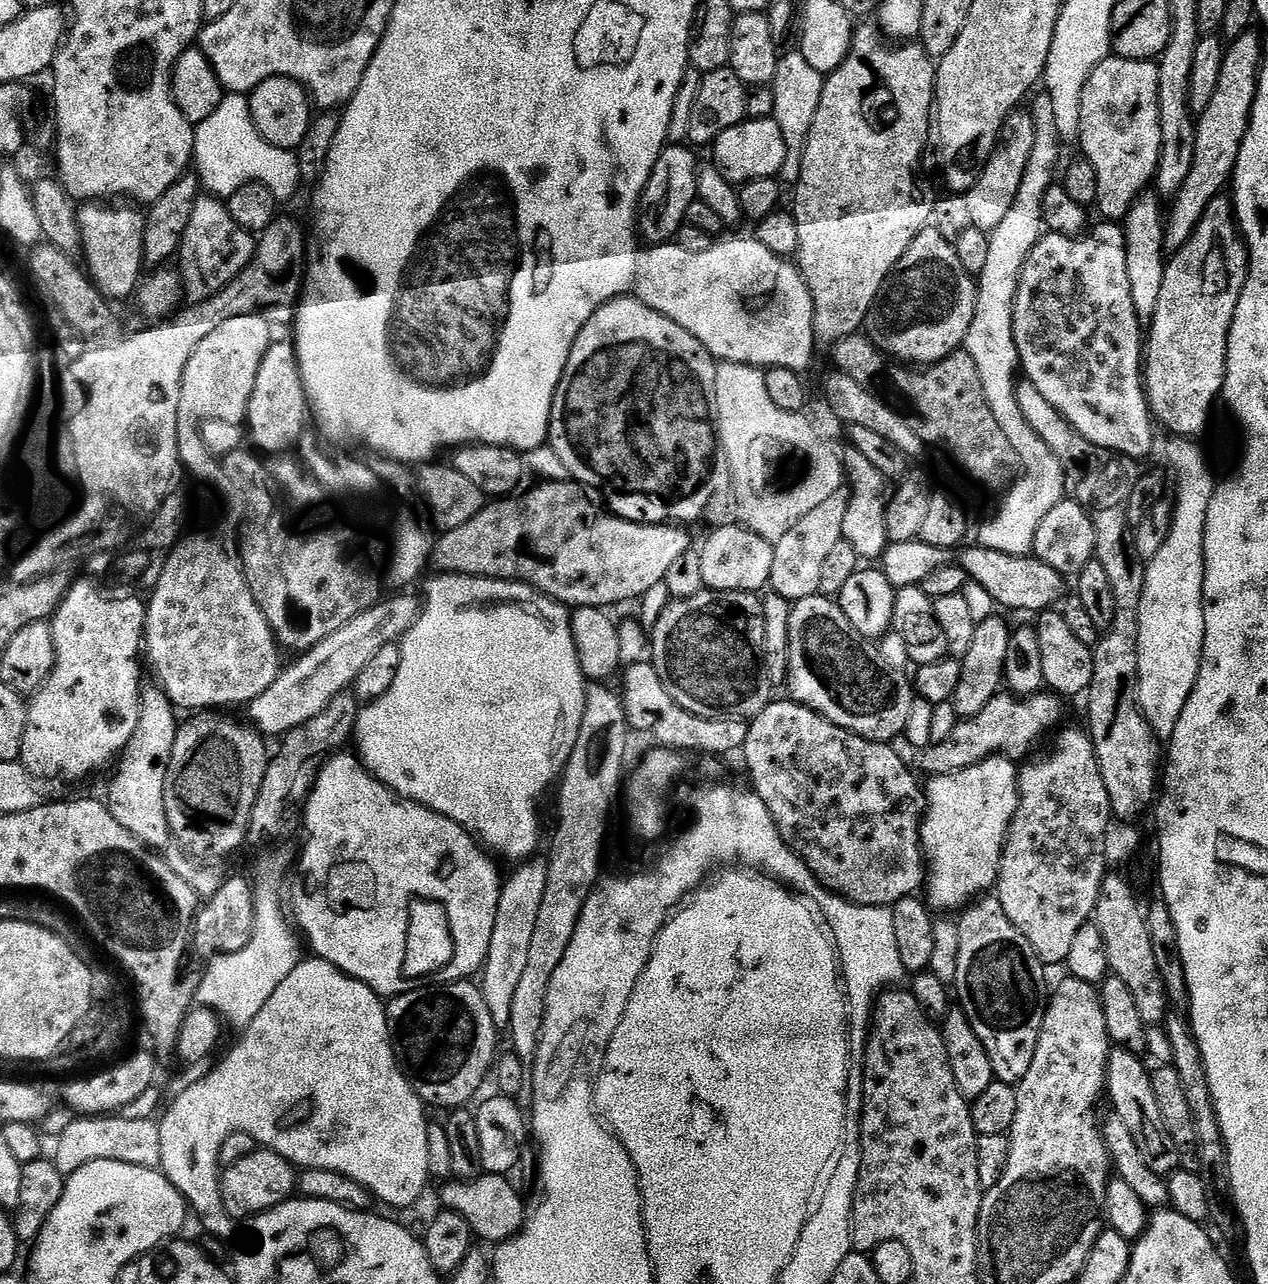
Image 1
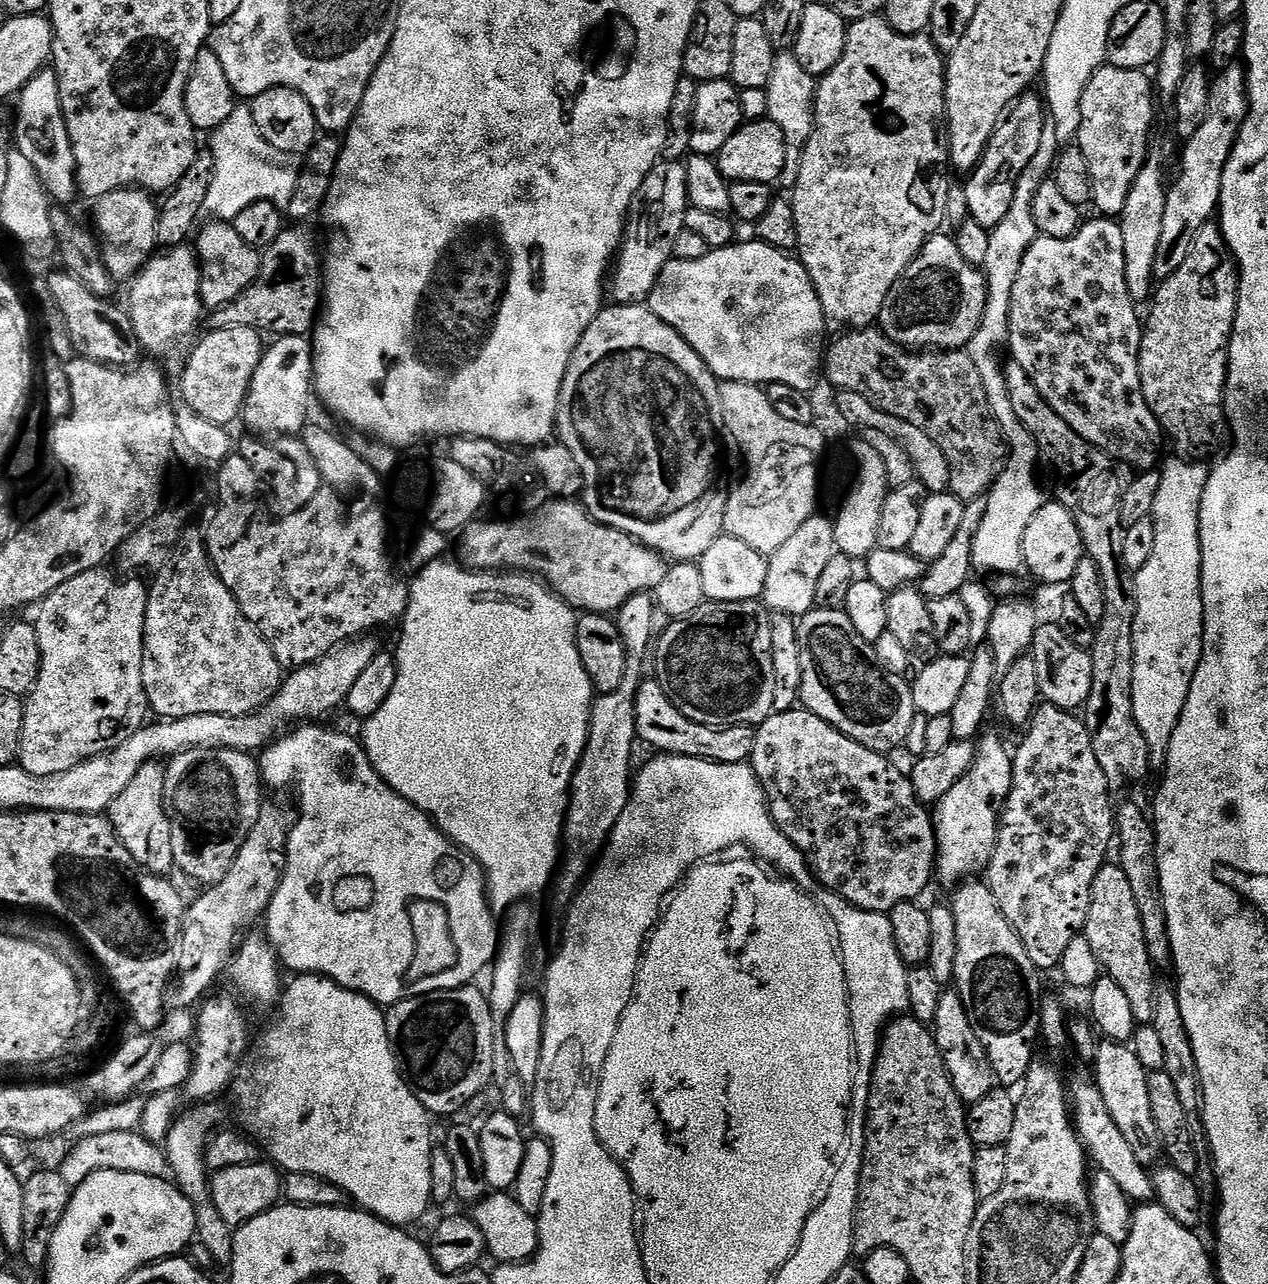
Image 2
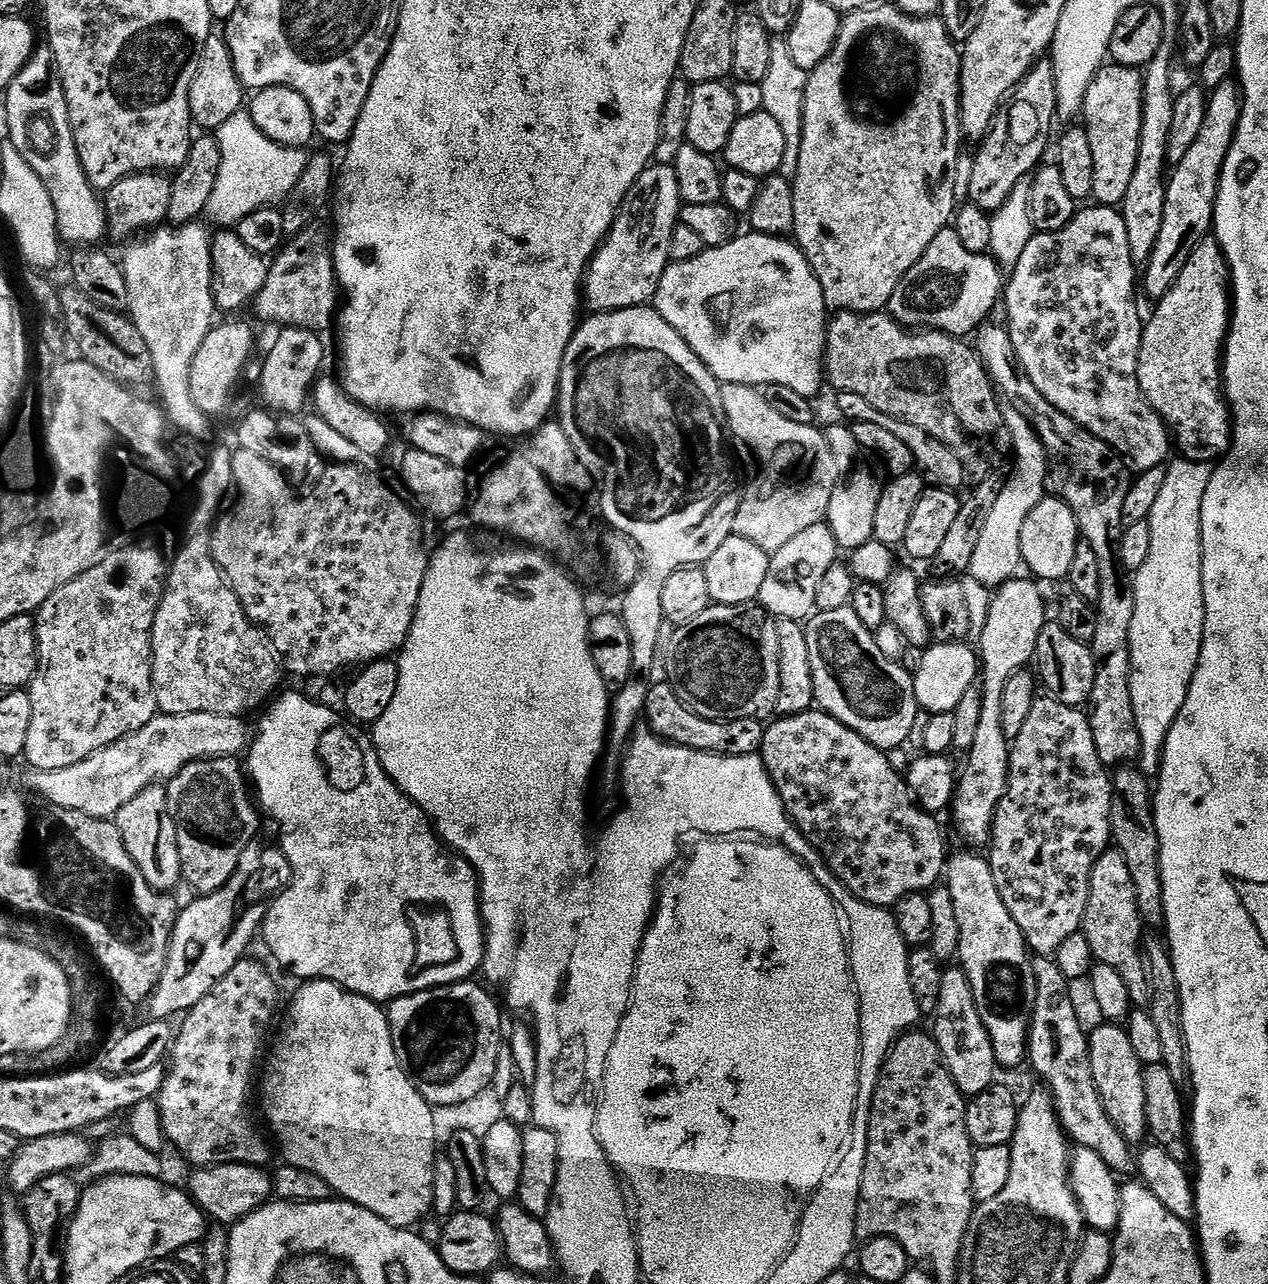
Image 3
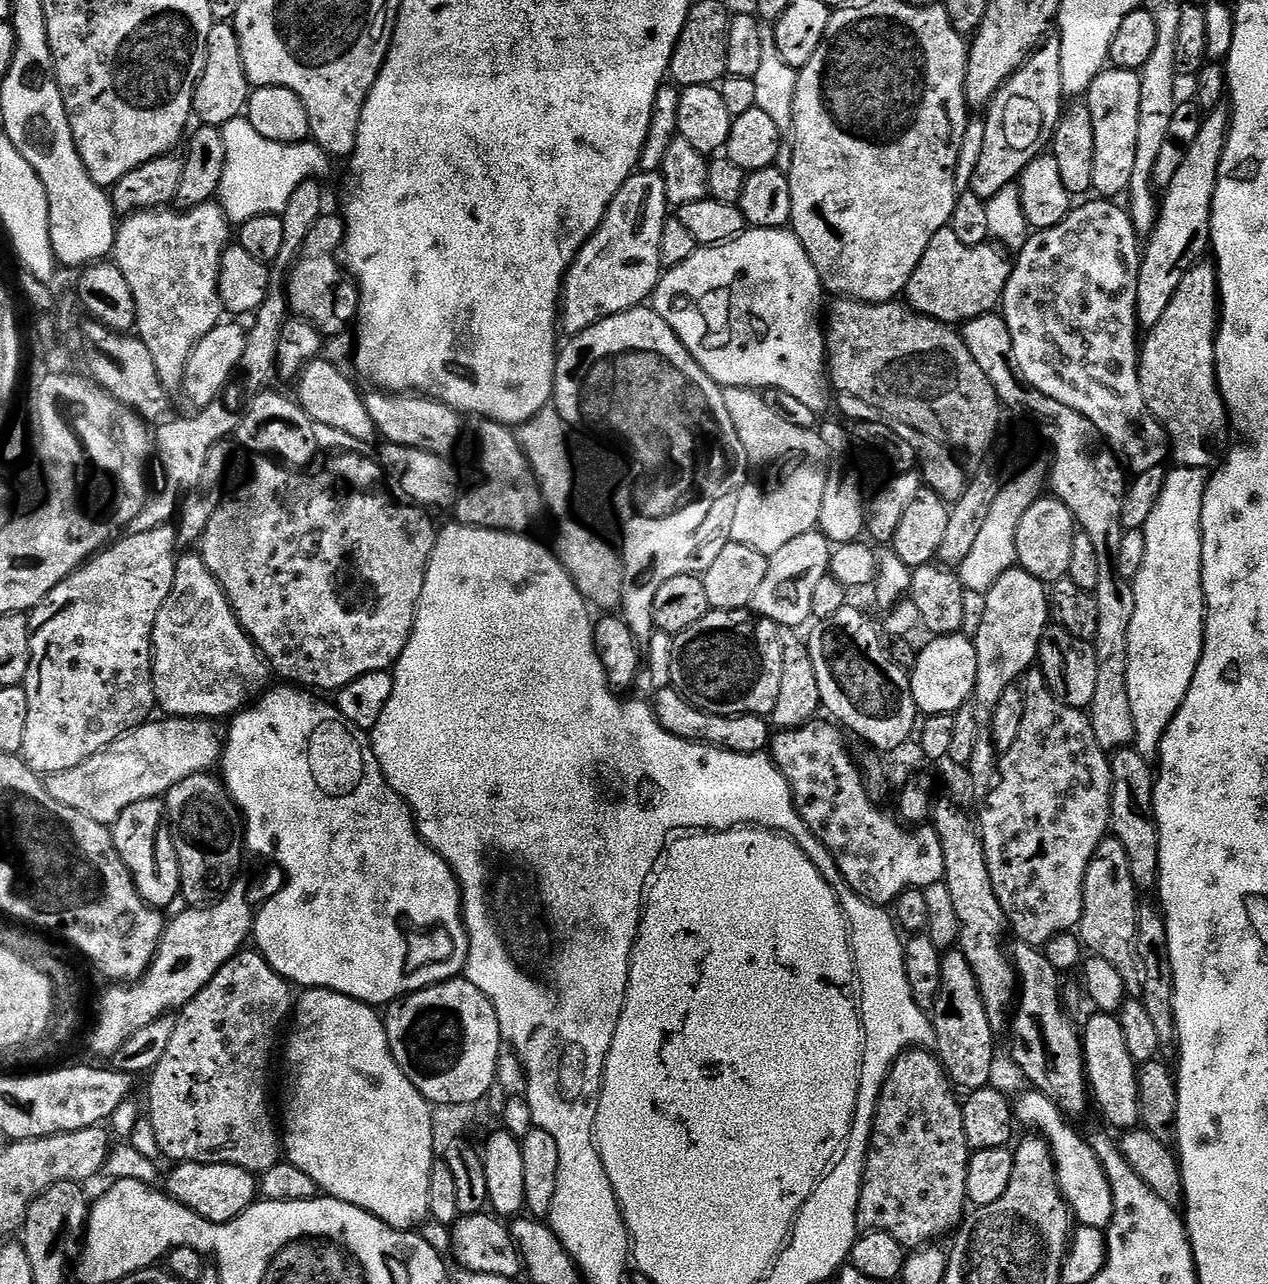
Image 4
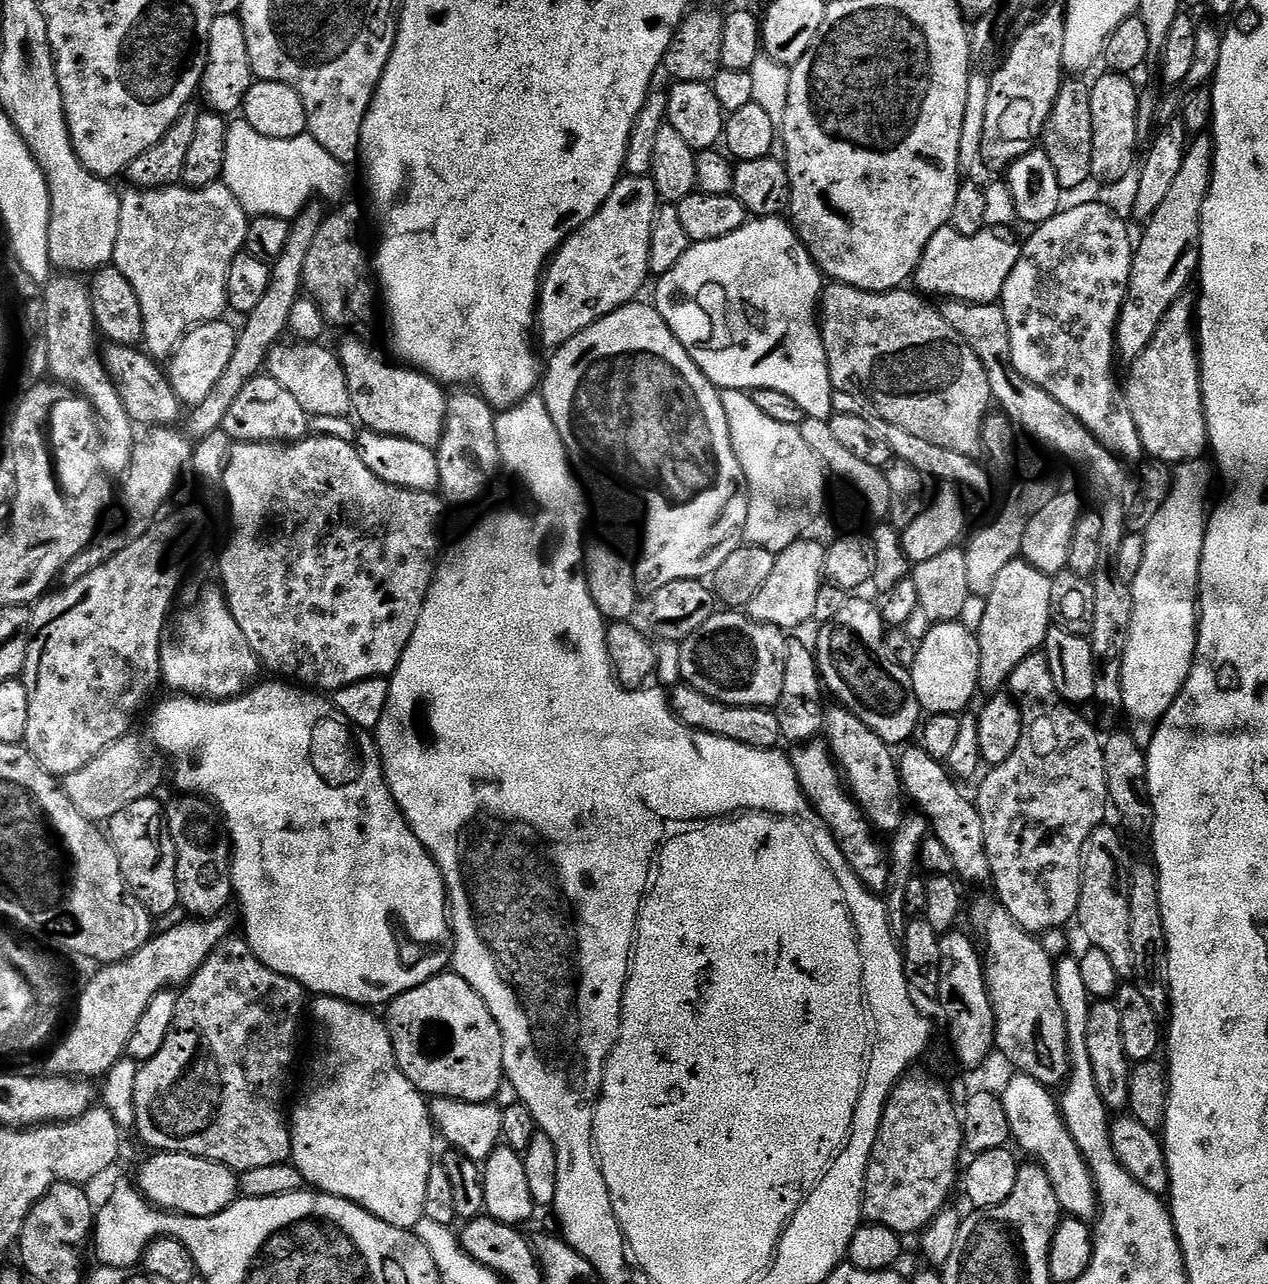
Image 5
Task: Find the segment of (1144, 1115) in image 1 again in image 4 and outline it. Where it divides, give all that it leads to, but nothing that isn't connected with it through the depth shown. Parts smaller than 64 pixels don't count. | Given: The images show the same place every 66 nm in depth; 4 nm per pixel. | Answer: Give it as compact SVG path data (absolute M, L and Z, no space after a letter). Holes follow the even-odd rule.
M1095 1013L1081 1031L1084 1067L1086 1068L1087 1083L1092 1095L1093 1103L1097 1104L1105 1122L1125 1132L1135 1129L1139 1125L1140 1111L1138 1110L1137 1076L1138 1066L1126 1046L1125 1032L1121 1028L1119 1019L1111 1013Z

